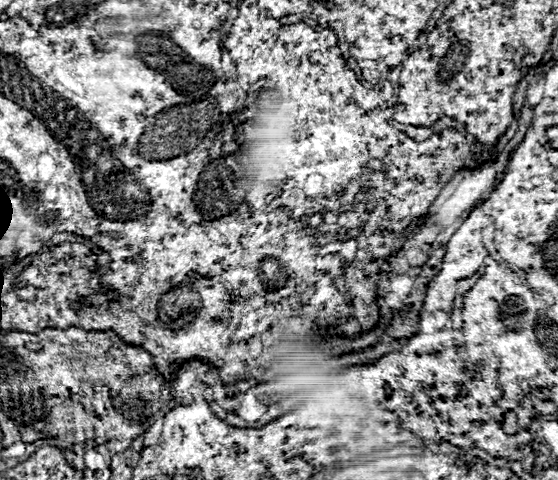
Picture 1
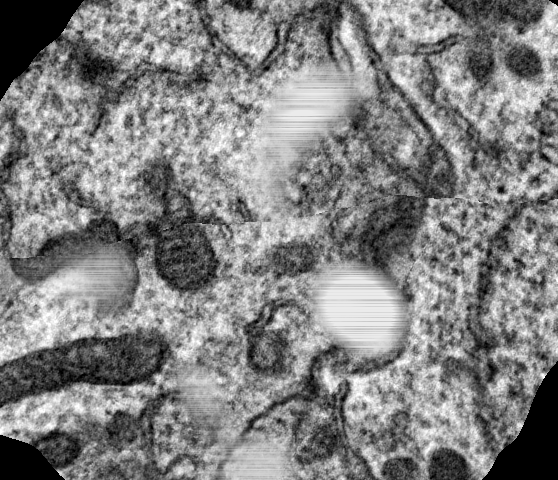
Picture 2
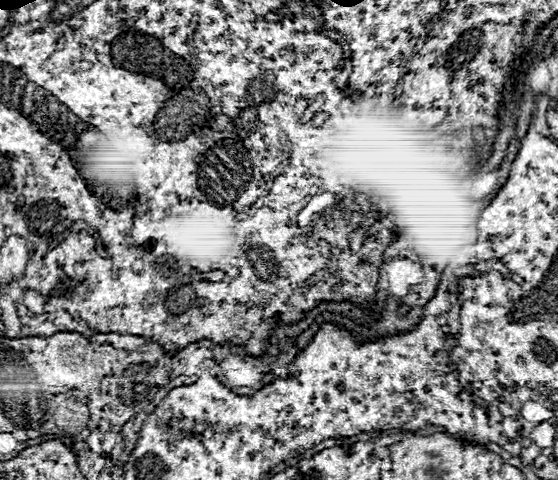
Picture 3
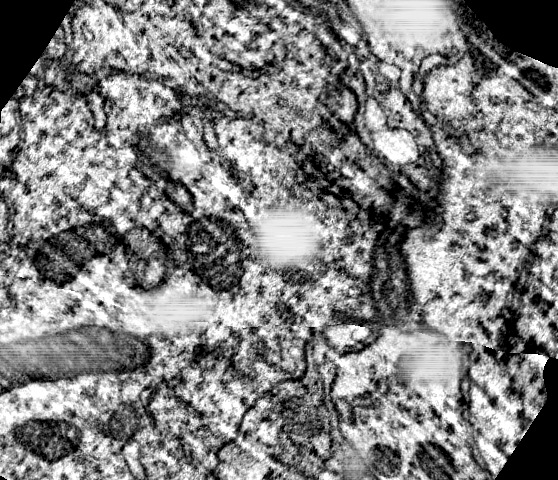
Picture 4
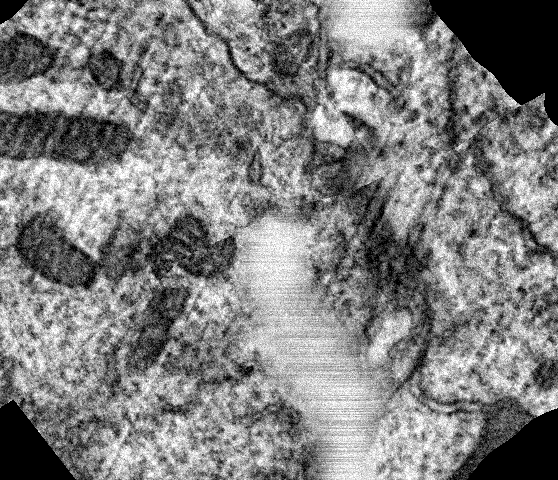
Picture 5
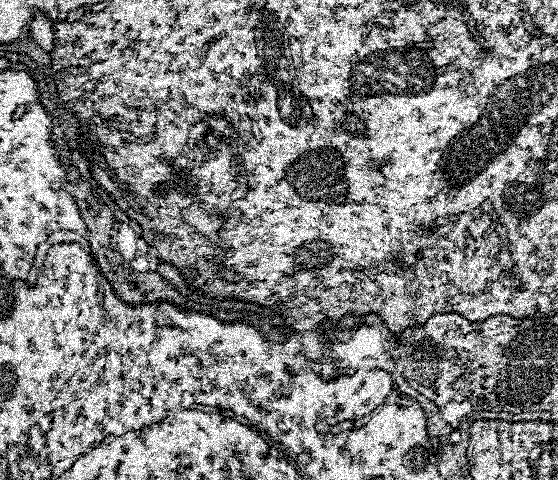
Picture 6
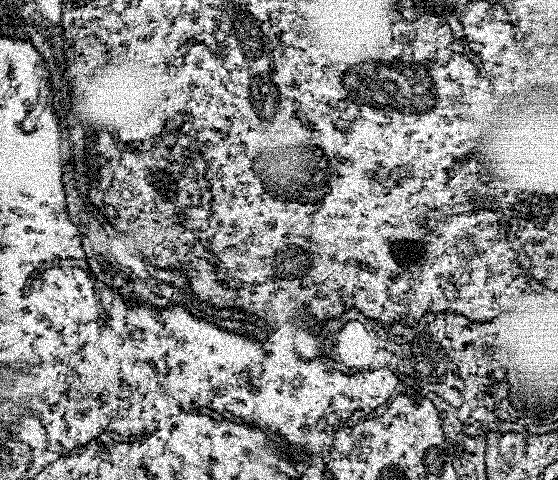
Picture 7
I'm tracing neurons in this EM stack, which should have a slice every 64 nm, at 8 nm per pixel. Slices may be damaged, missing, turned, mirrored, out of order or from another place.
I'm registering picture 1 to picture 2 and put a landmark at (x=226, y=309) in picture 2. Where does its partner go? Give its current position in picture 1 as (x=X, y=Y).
(x=198, y=244)

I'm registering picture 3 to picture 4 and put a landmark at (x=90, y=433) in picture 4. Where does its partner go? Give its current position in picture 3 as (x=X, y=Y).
(x=12, y=187)

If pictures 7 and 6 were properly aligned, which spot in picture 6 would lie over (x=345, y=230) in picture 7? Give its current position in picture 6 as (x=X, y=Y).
(x=365, y=222)

